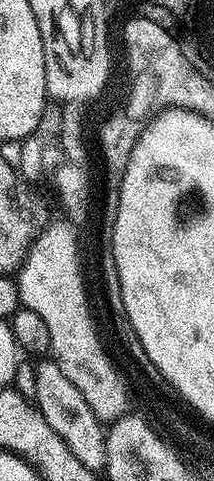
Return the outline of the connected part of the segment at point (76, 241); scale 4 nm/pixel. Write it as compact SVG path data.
M68 218L48 223L17 271L19 300L35 315L45 334L47 330L50 357L69 378L69 383L81 392L92 411L98 411L103 418L111 418L123 410L123 388L111 368L95 368L97 322L91 319L89 290L85 285L85 274L79 271L80 234L78 225Z

